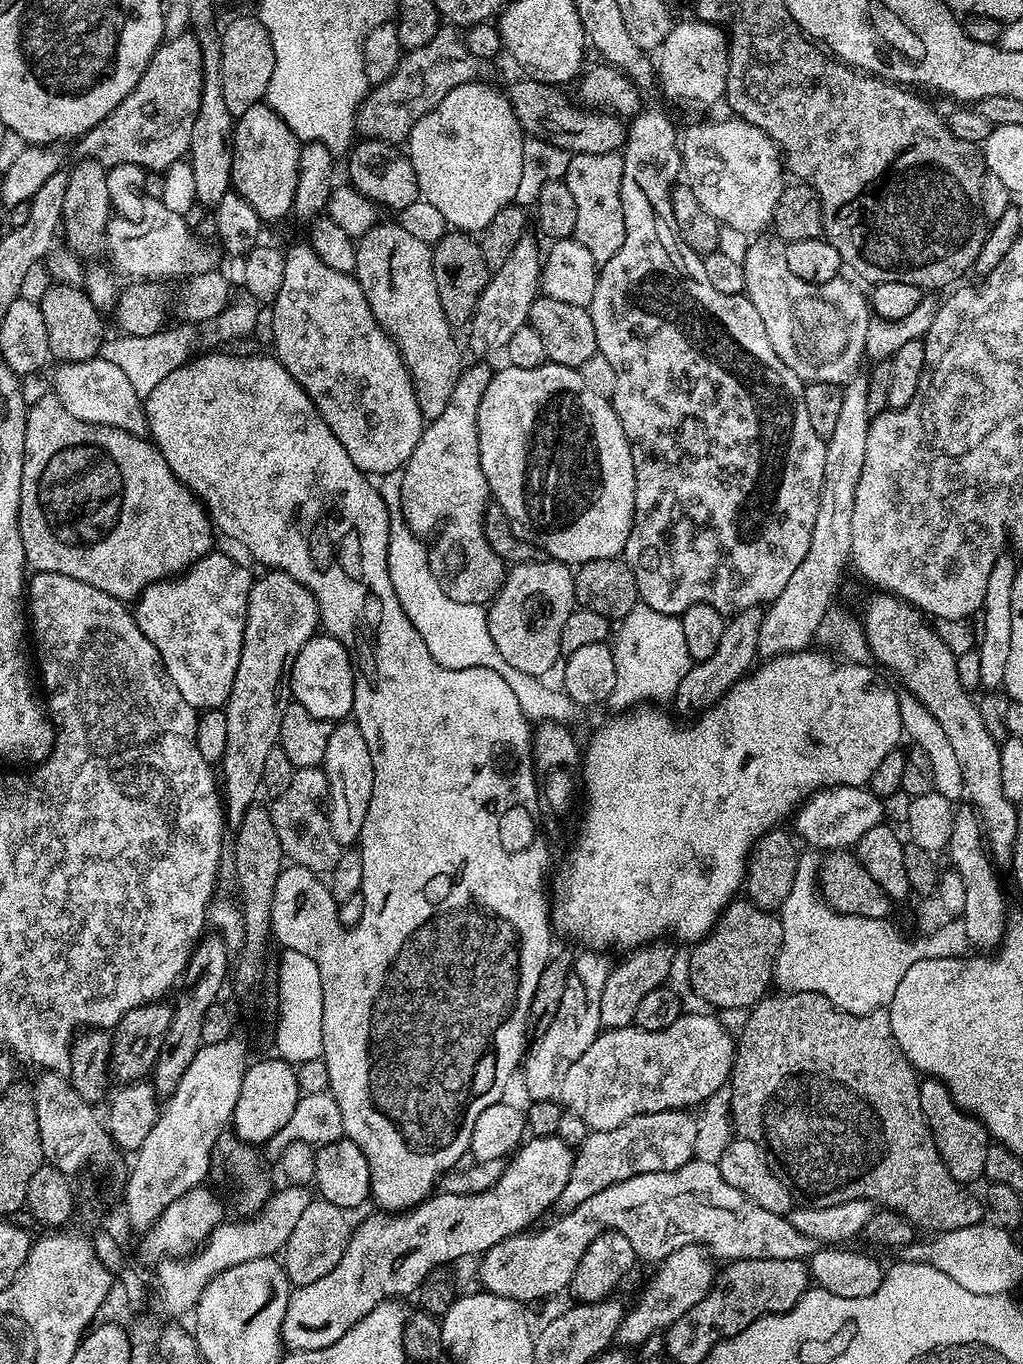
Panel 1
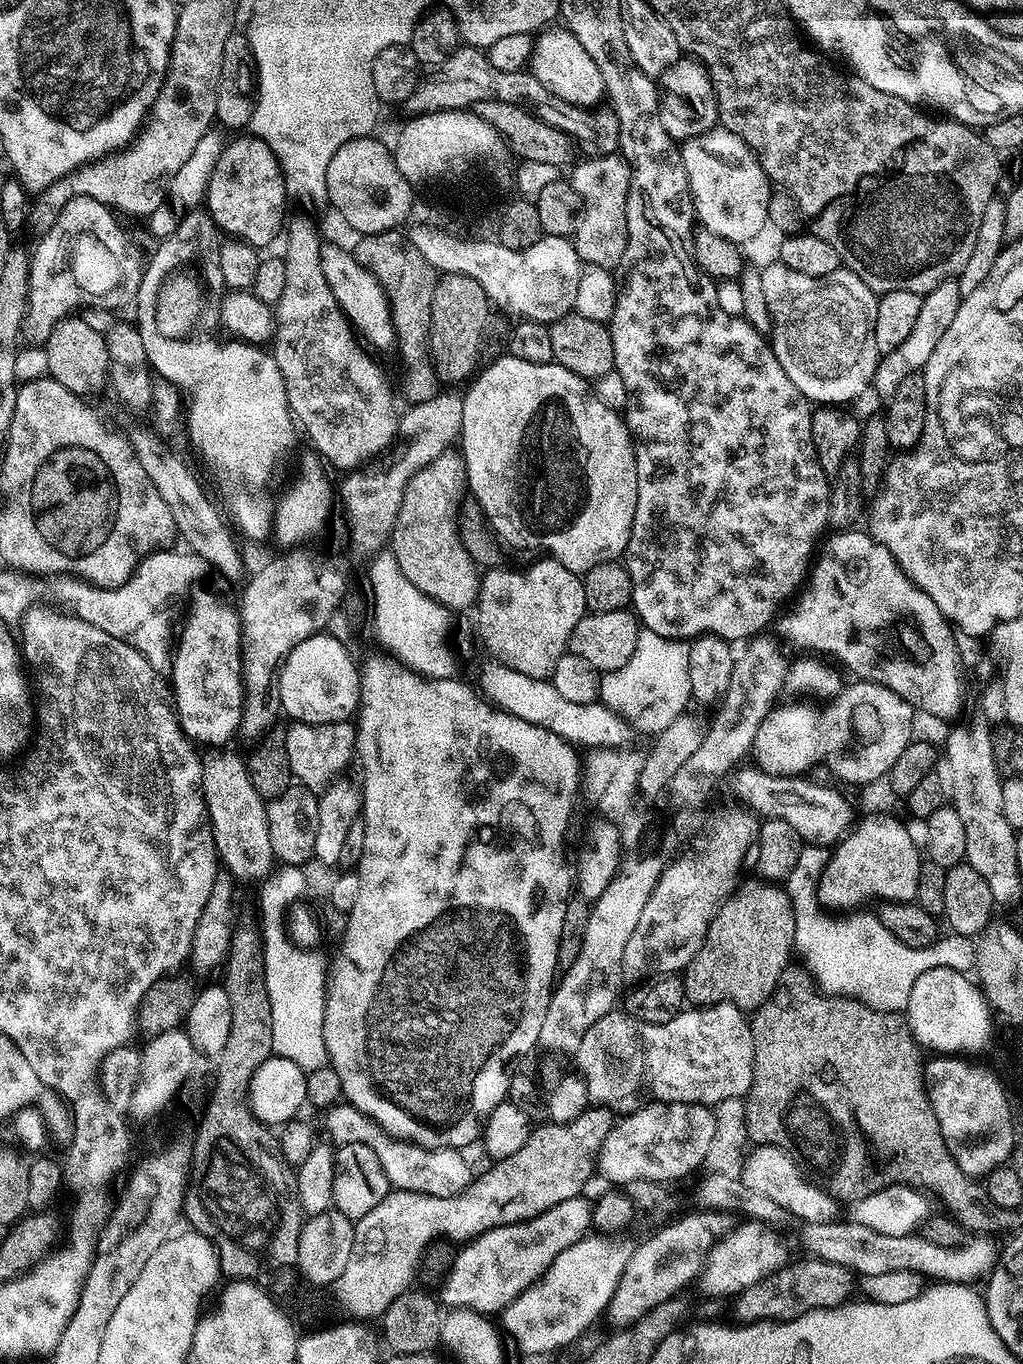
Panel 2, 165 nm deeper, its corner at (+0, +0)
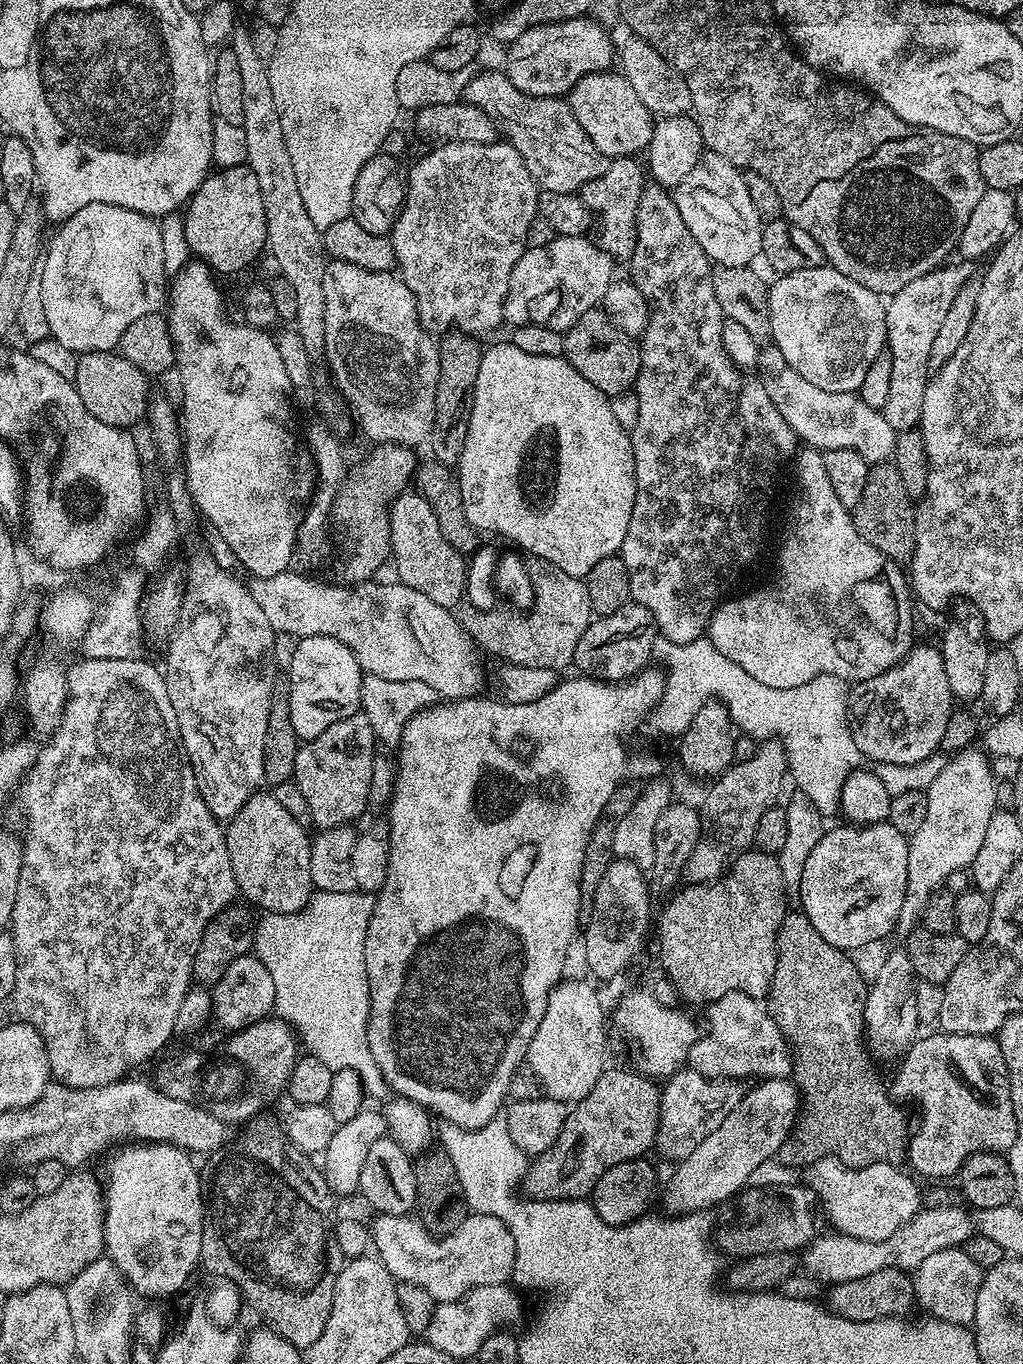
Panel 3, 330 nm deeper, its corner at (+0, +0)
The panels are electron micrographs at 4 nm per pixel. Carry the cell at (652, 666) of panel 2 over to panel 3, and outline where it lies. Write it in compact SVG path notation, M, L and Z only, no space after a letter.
M706 638L678 645L661 639L654 653L655 659L664 663L664 693L656 707L648 713L647 723L652 723L656 732L664 736L678 738L694 722L694 714L698 710L709 707L713 701L719 702L730 714L733 725L743 735L751 736L757 742L775 738L780 742L787 756L787 775L797 784L799 793L808 798L824 816L837 813L840 805L841 788L850 773L863 763L863 756L854 743L850 721L850 684L833 675L819 675L802 686L775 688L766 686L766 682L758 682L758 678L746 674L734 662L730 662L724 654Z

